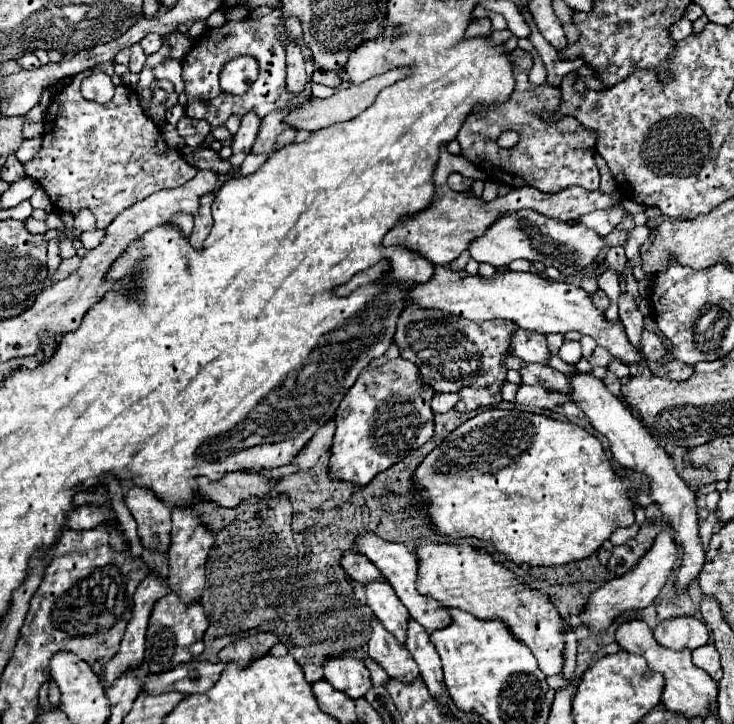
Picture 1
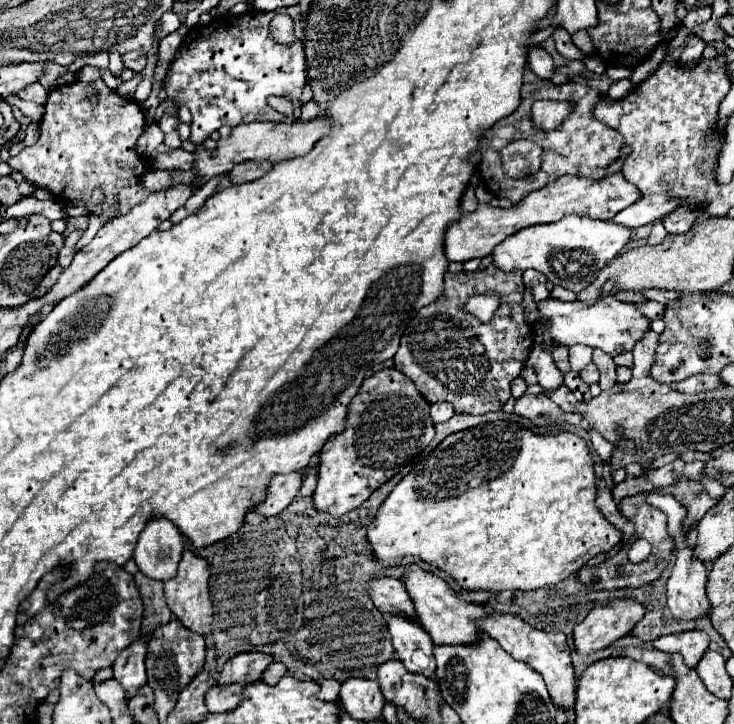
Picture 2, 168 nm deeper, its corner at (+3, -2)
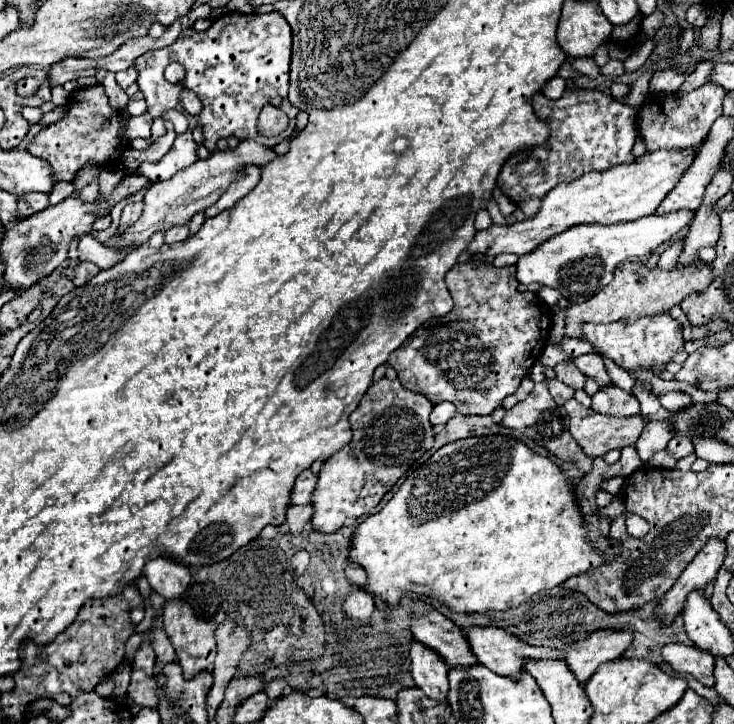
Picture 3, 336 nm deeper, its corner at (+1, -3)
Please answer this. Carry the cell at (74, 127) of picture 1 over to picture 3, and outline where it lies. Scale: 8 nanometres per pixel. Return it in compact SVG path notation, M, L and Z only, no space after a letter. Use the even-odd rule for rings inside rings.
M95 84L93 88L75 90L69 96L65 116L57 124L45 126L27 146L27 150L33 156L43 158L53 168L53 180L71 182L85 164L113 162L113 160L119 162L123 148L131 140L135 140L137 136L145 136L145 132L151 132L151 122L153 118L147 112L141 116L125 118L121 112L109 106L103 84Z

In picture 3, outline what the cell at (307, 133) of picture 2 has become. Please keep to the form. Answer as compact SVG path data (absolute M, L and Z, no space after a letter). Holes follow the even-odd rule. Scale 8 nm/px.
M249 138L239 140L239 144L235 148L227 148L223 152L219 152L219 150L211 152L209 158L197 160L189 168L179 170L171 180L155 182L145 194L145 210L141 214L141 220L135 226L127 228L121 238L117 234L111 236L105 242L105 246L117 248L117 246L127 246L127 244L143 244L157 230L169 230L175 224L185 224L187 220L193 218L195 212L205 210L211 204L215 204L219 200L219 196L225 192L225 188L235 180L235 176L241 168L245 168L245 166L265 166L275 158L277 158L277 152L273 148L257 144L255 140L249 140Z

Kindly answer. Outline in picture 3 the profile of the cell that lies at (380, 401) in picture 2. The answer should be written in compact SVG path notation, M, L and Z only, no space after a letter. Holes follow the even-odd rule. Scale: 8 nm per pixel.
M397 380L373 382L369 386L349 418L353 440L331 456L319 472L319 482L311 498L315 508L311 522L315 530L335 532L349 518L357 520L377 506L383 494L395 486L409 466L433 446L435 438L429 422L431 408L433 404L425 396L403 388Z

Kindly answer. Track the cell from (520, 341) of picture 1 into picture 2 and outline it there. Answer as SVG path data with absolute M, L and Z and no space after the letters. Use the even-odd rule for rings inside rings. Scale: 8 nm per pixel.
M535 345L531 357L535 363L537 381L545 391L555 391L557 387L563 385L563 373L555 367L551 355L545 353L545 345Z

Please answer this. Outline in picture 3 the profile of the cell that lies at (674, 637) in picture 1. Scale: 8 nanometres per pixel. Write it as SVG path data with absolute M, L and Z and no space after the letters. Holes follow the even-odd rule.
M665 644L663 646L663 660L669 662L677 672L685 672L695 676L703 686L713 686L713 664L715 656L711 652L705 652L697 646L685 646L685 644Z

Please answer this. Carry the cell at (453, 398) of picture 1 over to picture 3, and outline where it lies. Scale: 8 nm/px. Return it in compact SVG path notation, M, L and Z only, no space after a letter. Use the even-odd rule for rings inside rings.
M441 402L441 404L435 404L433 406L433 412L431 412L431 424L437 426L437 424L445 424L449 418L455 416L455 406L449 404L449 402Z

